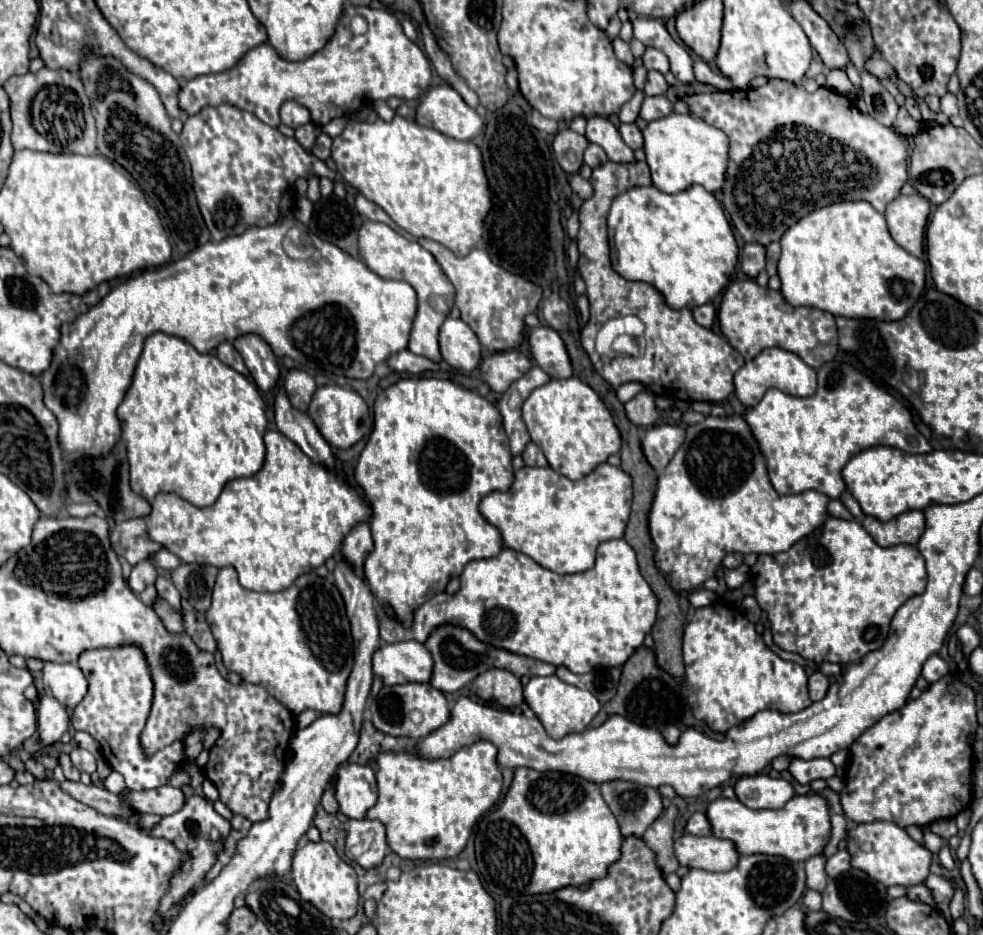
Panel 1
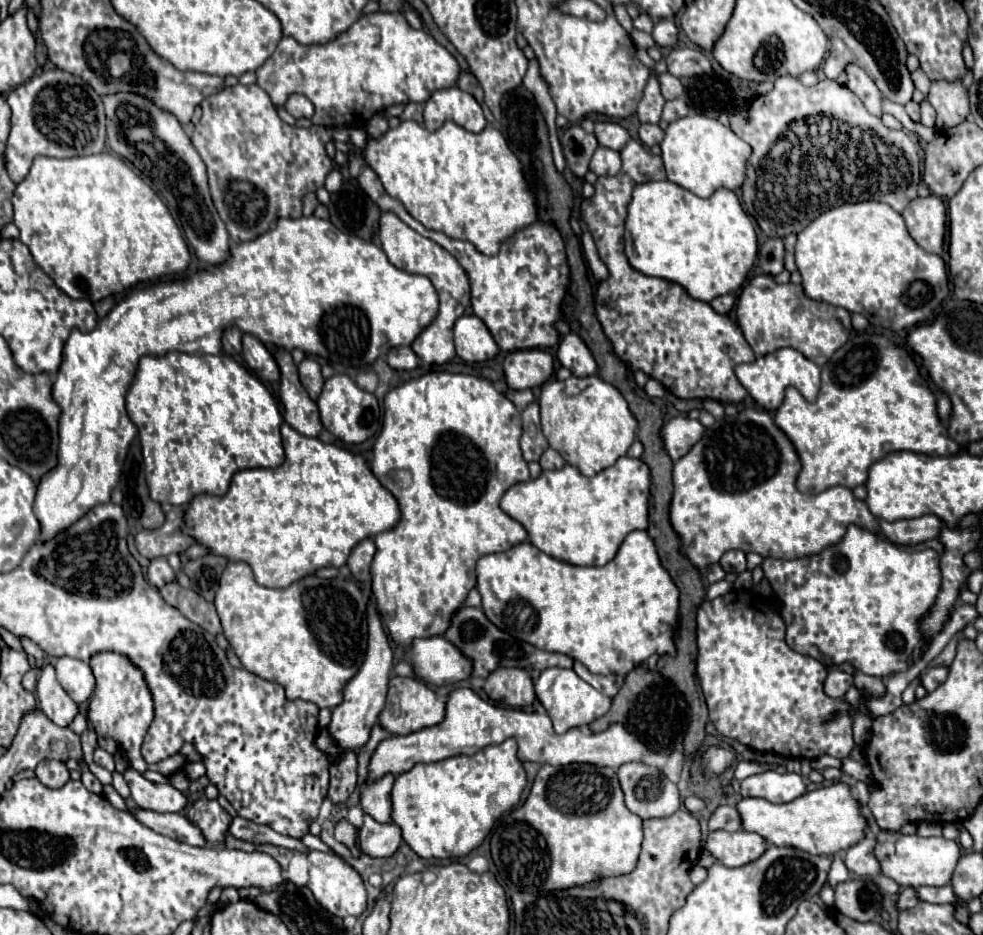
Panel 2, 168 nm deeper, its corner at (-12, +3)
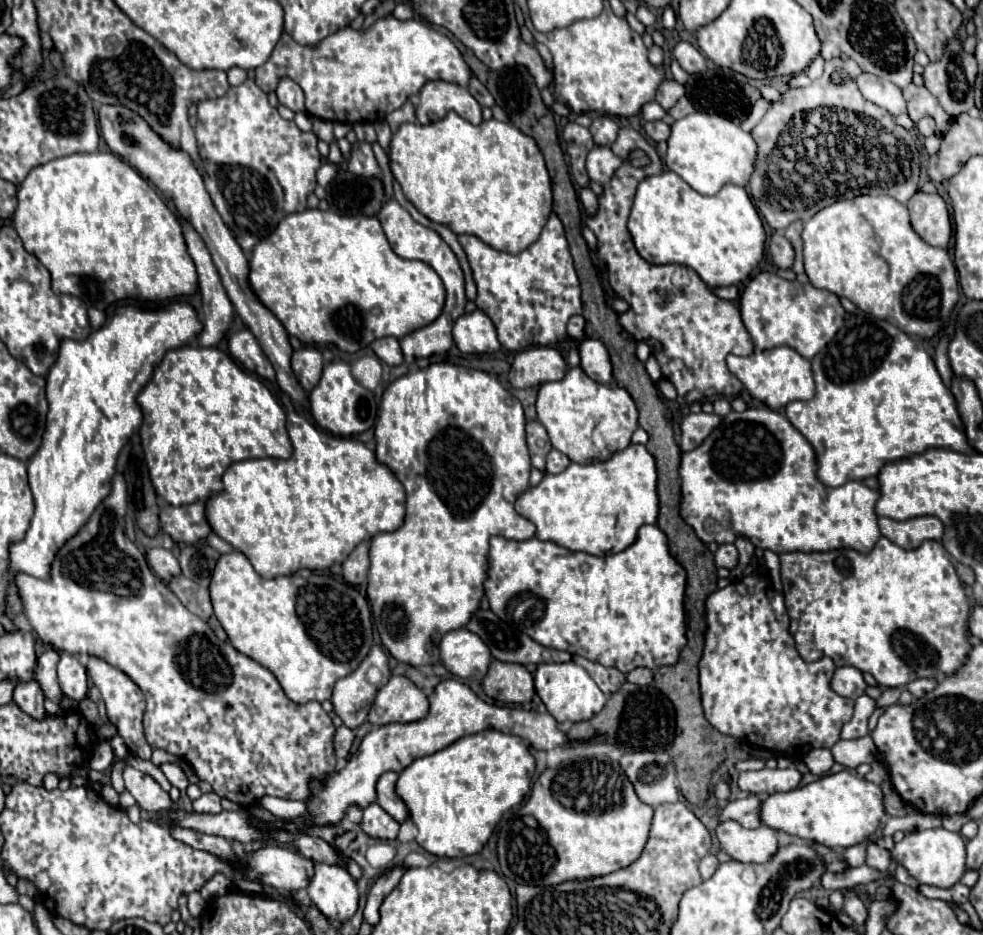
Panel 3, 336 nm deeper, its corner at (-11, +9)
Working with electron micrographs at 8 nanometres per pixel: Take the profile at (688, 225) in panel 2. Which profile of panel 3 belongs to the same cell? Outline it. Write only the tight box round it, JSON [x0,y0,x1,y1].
[628,172,766,286]

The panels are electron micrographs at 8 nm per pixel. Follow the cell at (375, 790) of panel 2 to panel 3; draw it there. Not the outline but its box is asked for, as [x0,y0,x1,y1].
[378,772,408,822]

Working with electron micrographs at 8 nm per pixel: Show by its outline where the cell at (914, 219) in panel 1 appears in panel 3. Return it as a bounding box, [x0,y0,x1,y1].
[908,192,952,248]

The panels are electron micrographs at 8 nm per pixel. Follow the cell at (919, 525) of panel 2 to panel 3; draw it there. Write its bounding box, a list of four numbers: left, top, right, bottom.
[878,516,944,550]

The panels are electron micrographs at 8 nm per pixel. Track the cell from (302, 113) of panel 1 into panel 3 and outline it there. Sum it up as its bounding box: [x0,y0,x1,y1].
[276,76,304,112]

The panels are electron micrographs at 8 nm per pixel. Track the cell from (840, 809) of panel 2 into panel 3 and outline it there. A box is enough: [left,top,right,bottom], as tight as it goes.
[760,770,884,850]

